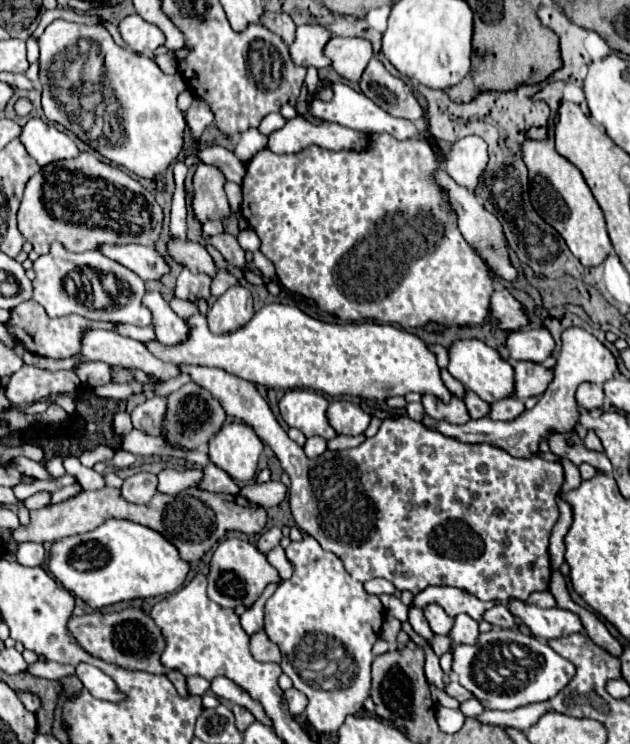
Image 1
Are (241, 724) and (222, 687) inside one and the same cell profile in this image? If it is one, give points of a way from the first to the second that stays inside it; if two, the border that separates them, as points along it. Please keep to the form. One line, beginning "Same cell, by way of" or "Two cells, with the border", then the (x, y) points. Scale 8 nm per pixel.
Two cells, with the border (230, 704), (237, 704), (238, 706), (243, 706), (244, 708), (246, 708), (246, 710), (249, 710), (255, 716), (255, 721)

